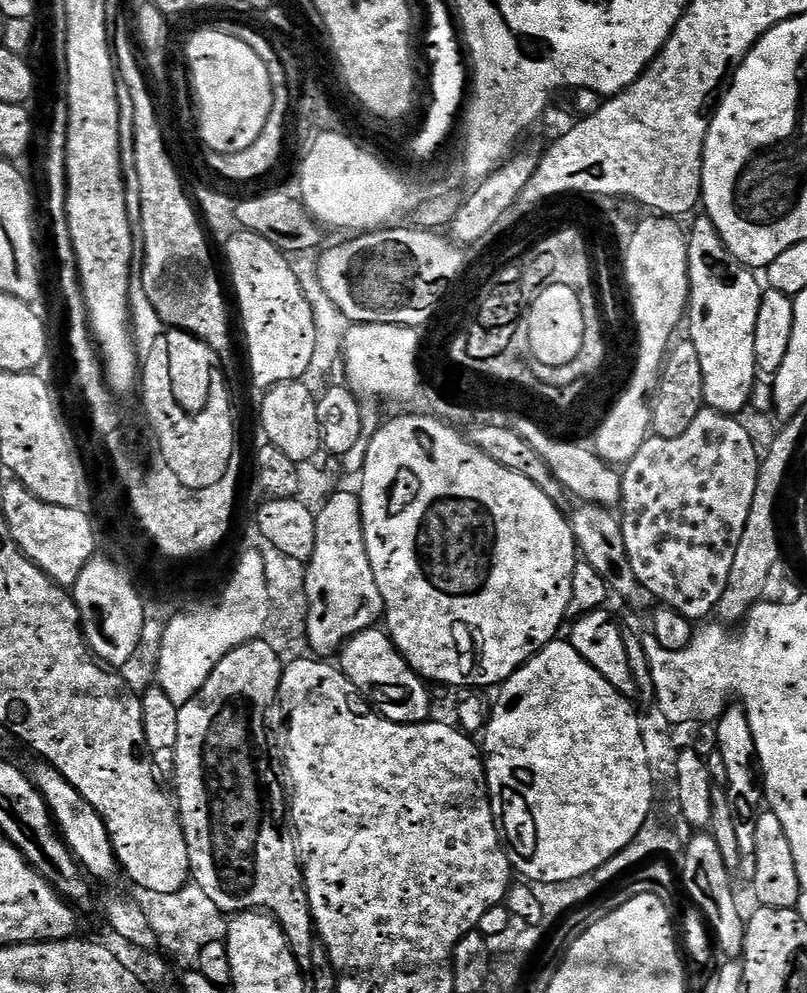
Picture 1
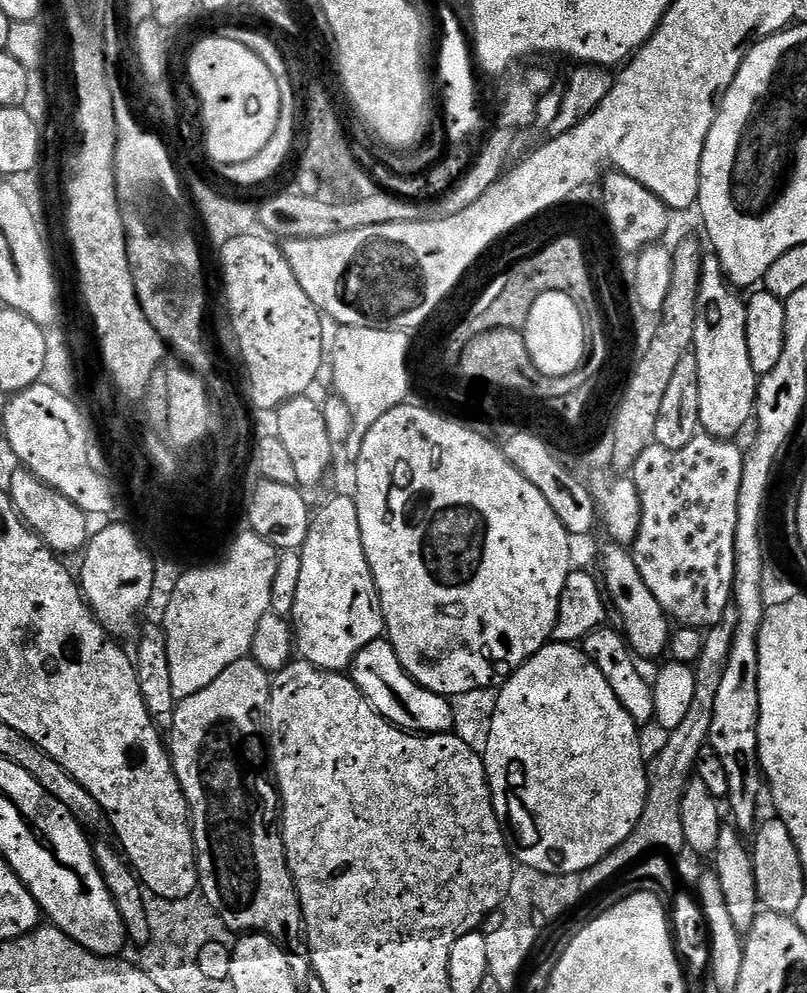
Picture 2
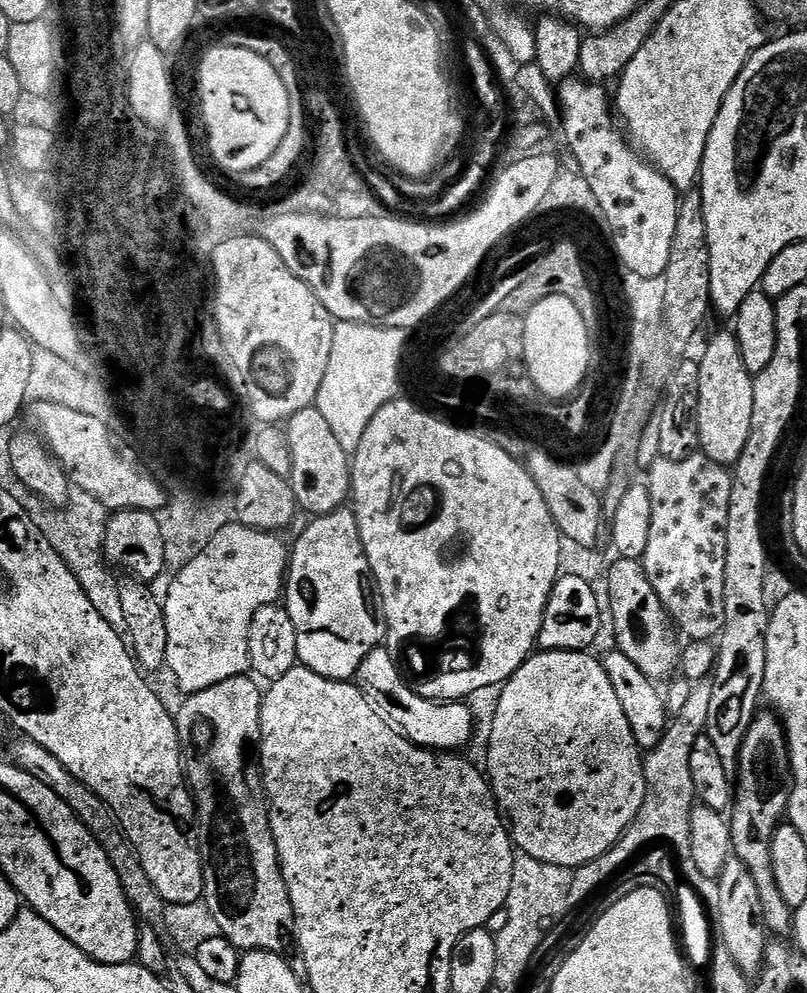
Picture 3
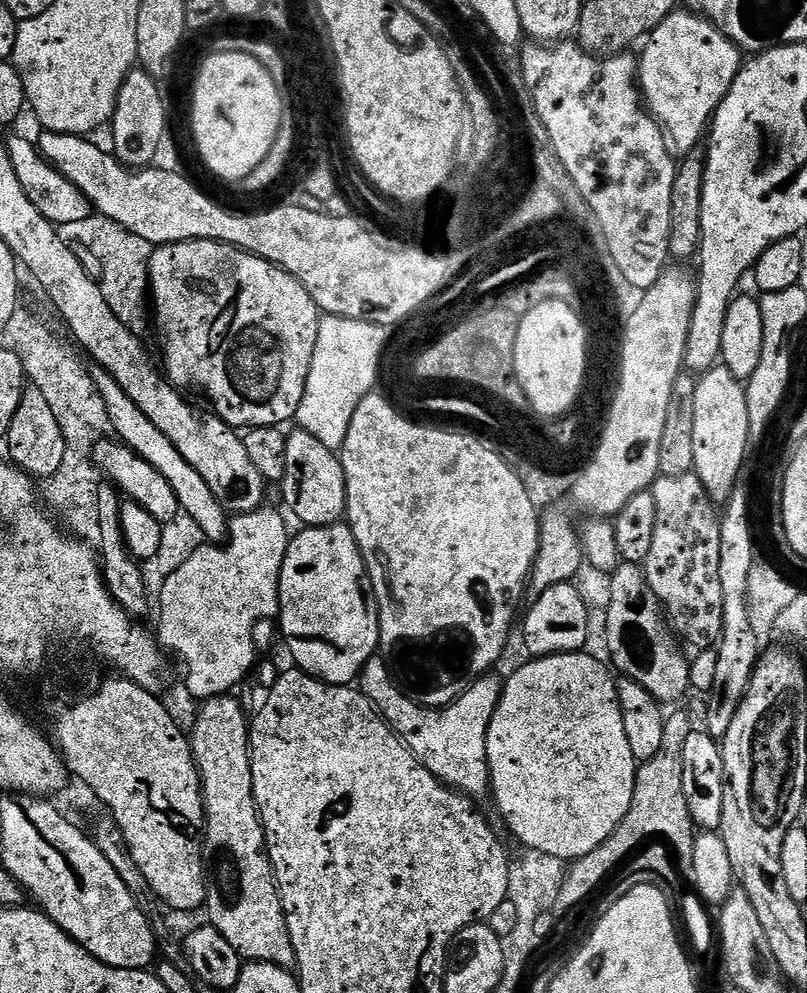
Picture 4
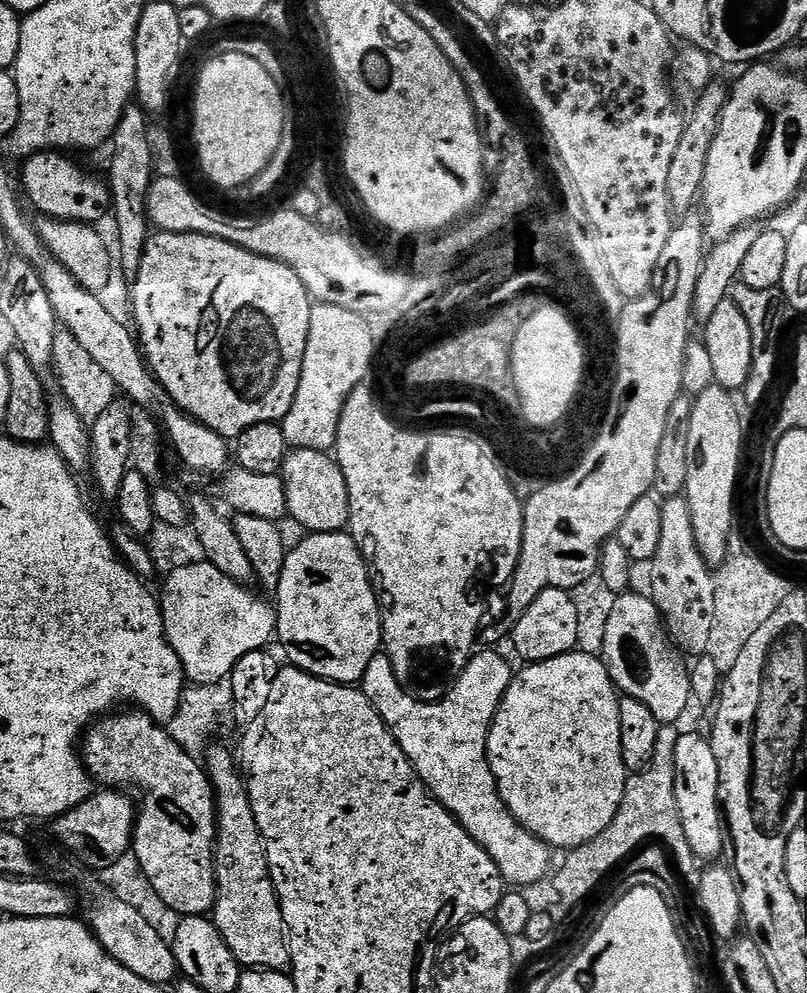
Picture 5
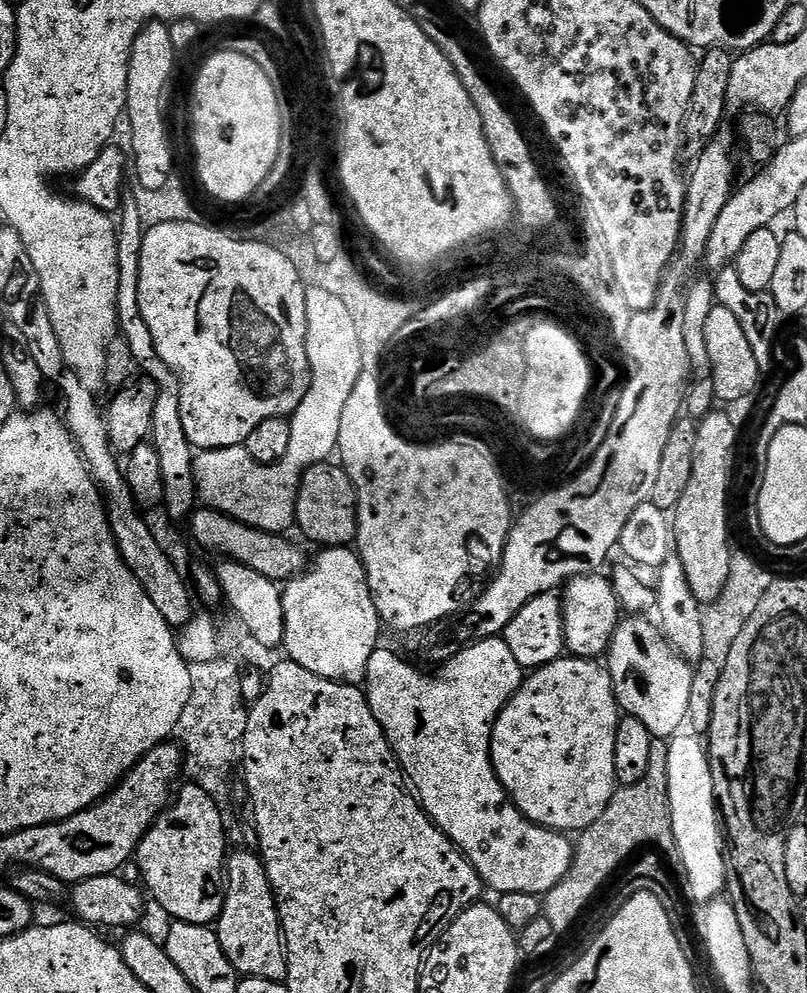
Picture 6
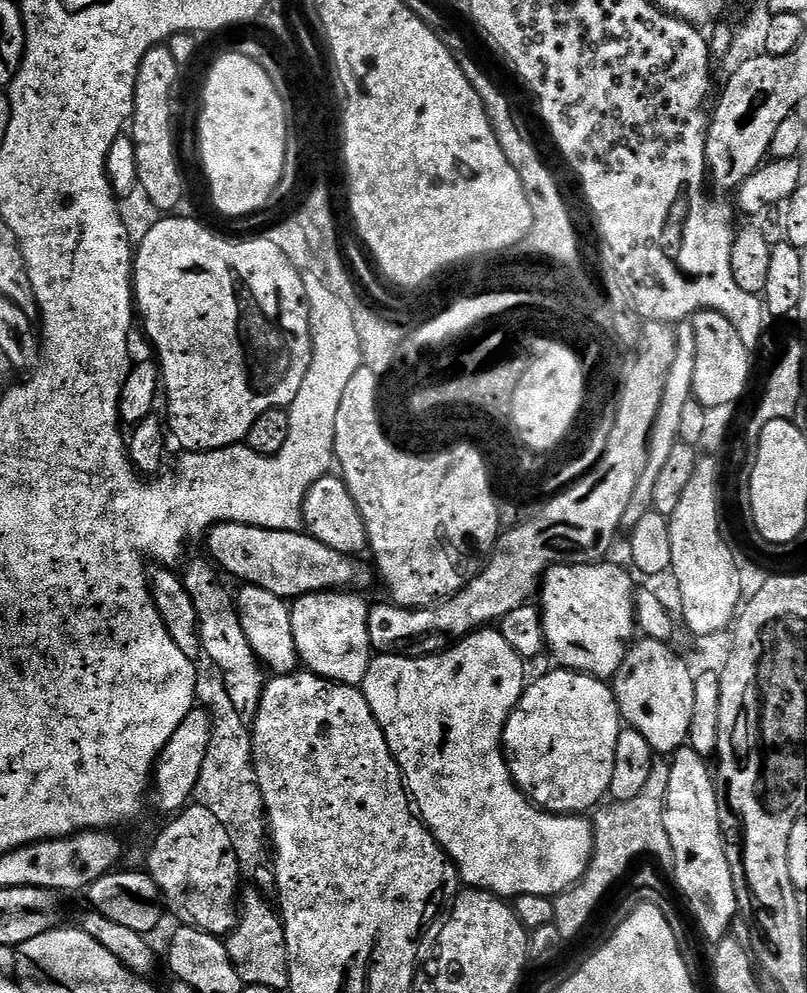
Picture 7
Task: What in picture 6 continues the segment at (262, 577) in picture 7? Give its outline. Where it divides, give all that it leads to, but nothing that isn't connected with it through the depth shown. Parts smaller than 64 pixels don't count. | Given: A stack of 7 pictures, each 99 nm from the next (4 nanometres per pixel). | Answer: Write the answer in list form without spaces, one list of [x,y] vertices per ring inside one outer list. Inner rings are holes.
[[[200,506],[192,513],[188,523],[195,540],[200,545],[221,552],[221,557],[234,559],[264,574],[268,579],[287,582],[299,576],[306,567],[303,550],[298,545],[291,544],[287,540],[289,538],[287,535],[251,528],[249,524],[238,522],[227,512],[218,512],[215,508]]]

